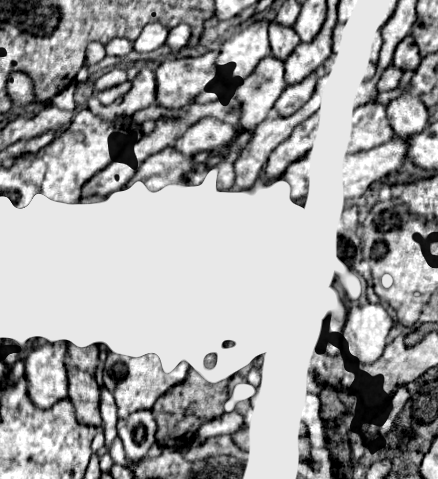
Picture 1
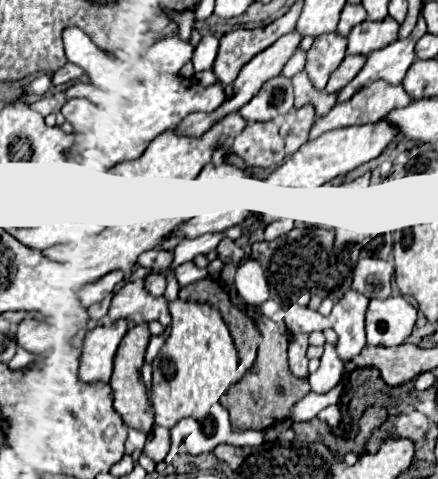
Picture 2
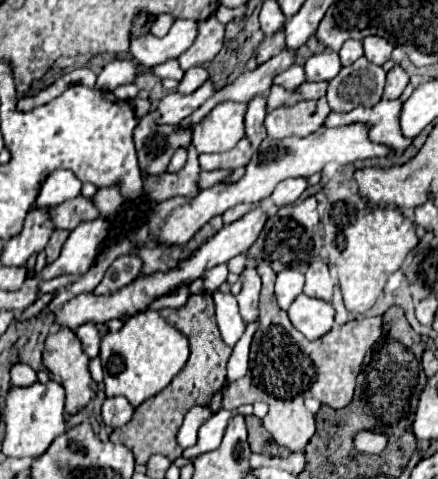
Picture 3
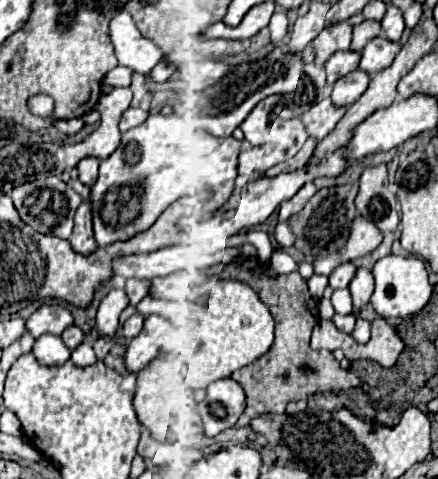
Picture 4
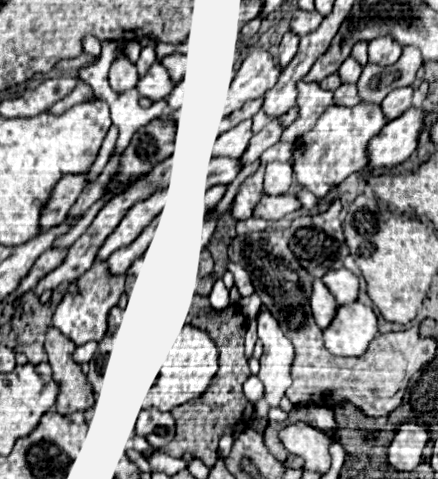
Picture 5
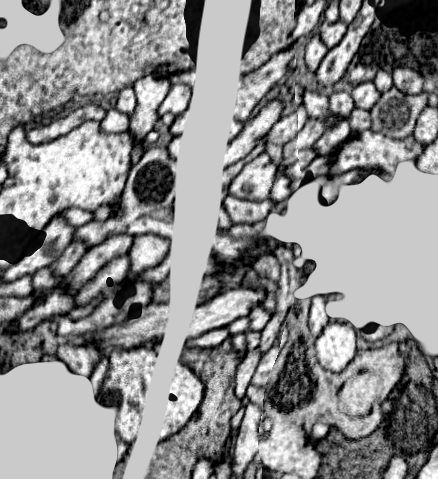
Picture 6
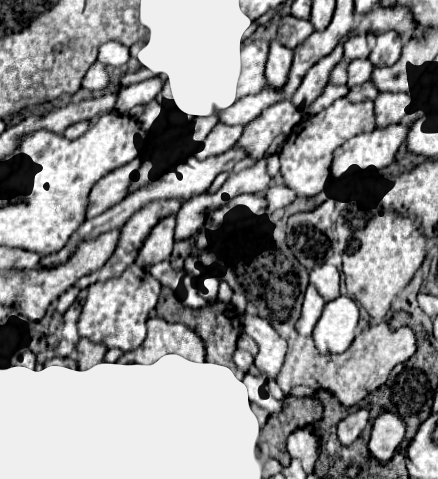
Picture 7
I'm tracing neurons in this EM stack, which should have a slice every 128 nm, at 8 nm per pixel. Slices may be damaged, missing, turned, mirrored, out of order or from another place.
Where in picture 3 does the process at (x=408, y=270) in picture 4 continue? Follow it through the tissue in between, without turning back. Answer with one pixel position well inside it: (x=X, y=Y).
(x=315, y=318)

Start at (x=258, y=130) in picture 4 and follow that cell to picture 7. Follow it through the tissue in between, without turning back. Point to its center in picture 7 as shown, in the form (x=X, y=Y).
(x=221, y=140)

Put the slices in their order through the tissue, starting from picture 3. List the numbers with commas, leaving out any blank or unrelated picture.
3, 6, 5, 7, 1, 2, 4

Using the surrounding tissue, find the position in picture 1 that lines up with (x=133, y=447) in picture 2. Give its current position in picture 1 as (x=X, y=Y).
(x=98, y=450)

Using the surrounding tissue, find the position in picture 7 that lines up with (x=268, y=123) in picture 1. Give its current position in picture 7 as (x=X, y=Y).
(x=282, y=126)

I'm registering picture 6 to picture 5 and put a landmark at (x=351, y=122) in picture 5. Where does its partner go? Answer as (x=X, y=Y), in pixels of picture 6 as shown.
(x=379, y=149)

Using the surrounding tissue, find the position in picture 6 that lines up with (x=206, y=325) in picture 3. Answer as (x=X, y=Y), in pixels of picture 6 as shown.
(x=219, y=369)

